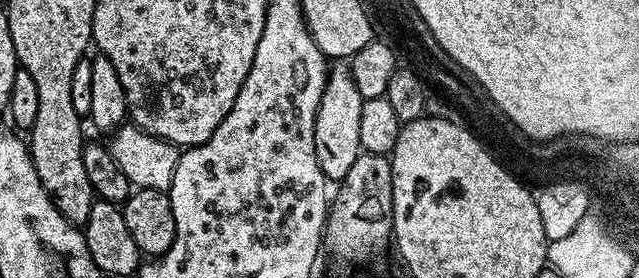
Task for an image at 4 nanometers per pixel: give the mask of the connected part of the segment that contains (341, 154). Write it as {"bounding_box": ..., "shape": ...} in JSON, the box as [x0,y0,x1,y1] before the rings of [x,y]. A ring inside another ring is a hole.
{"bounding_box":[314,62,364,182],"shape":[[[336,62],[328,69],[328,81],[322,90],[322,102],[318,102],[318,114],[316,115],[316,125],[314,126],[314,154],[318,158],[318,166],[322,174],[329,182],[339,182],[350,174],[350,166],[362,155],[359,142],[359,126],[362,121],[362,108],[364,99],[362,94],[358,94],[358,86],[352,77],[352,69],[347,63]]]}

